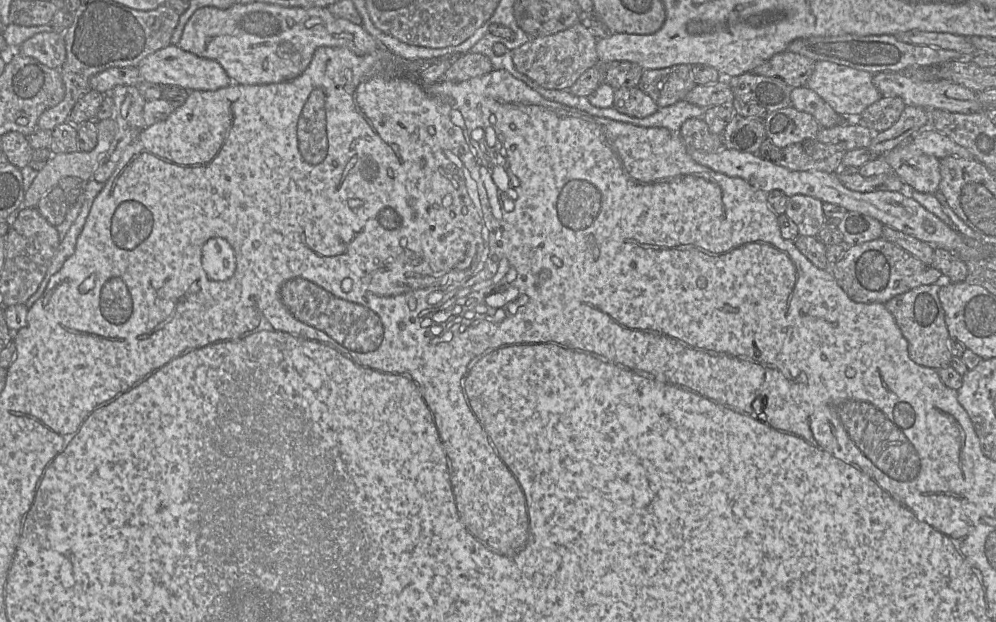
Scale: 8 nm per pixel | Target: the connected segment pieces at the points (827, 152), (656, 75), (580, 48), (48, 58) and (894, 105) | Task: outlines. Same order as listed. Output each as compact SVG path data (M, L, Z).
M809 139L783 148L781 157L775 163L793 171L838 173L846 152L835 144Z
M677 64L667 68L644 69L638 87L648 94L659 108L684 100L696 86L691 65Z
M582 23L555 34L533 38L514 50L516 69L546 89L568 90L588 69L598 64L597 38Z
M56 31L37 33L16 50L52 69L60 69L66 59L63 33Z
M882 97L868 106L856 120L873 133L879 133L897 122L905 107L906 104L900 97Z

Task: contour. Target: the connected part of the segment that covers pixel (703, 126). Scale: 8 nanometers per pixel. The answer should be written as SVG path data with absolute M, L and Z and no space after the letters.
M702 117L687 119L679 130L679 135L689 148L706 152L719 151L724 147L723 138L713 134Z

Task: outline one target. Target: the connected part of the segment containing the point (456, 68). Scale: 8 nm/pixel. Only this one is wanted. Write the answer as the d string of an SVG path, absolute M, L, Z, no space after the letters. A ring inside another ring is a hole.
M467 52L457 55L453 59L452 65L438 82L461 82L488 74L493 70L492 63L487 56L480 53Z

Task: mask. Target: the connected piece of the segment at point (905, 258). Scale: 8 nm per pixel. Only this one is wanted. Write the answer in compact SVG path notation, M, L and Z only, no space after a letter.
M883 238L846 246L843 257L831 264L830 271L847 296L857 303L885 304L895 296L918 286L946 280L934 266L926 265L903 248Z

